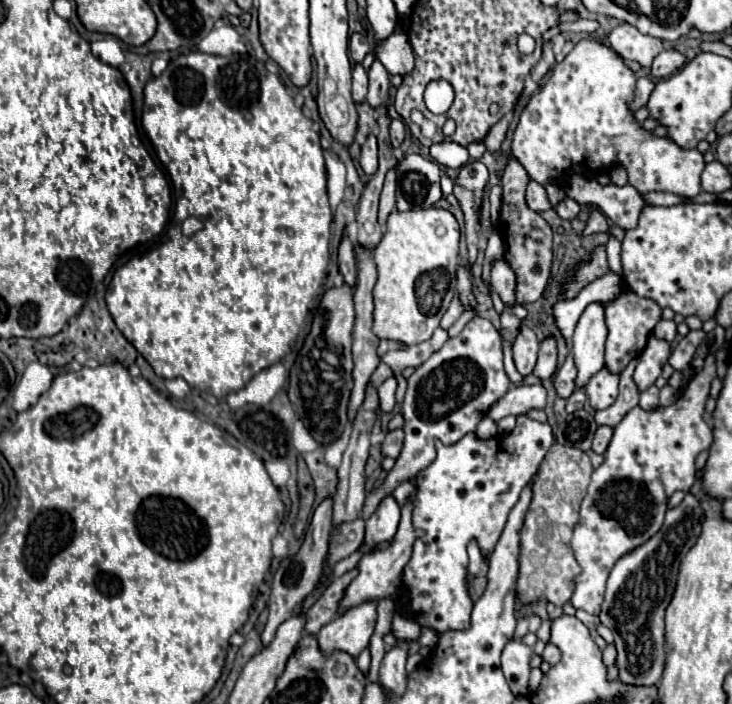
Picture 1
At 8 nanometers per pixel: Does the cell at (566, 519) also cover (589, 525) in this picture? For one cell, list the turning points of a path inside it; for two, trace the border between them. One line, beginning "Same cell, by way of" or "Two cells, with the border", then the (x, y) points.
Two cells, with the border (576, 578), (581, 574), (582, 569), (576, 560), (571, 539), (574, 528), (580, 521), (581, 501), (583, 501), (587, 494), (594, 470)

